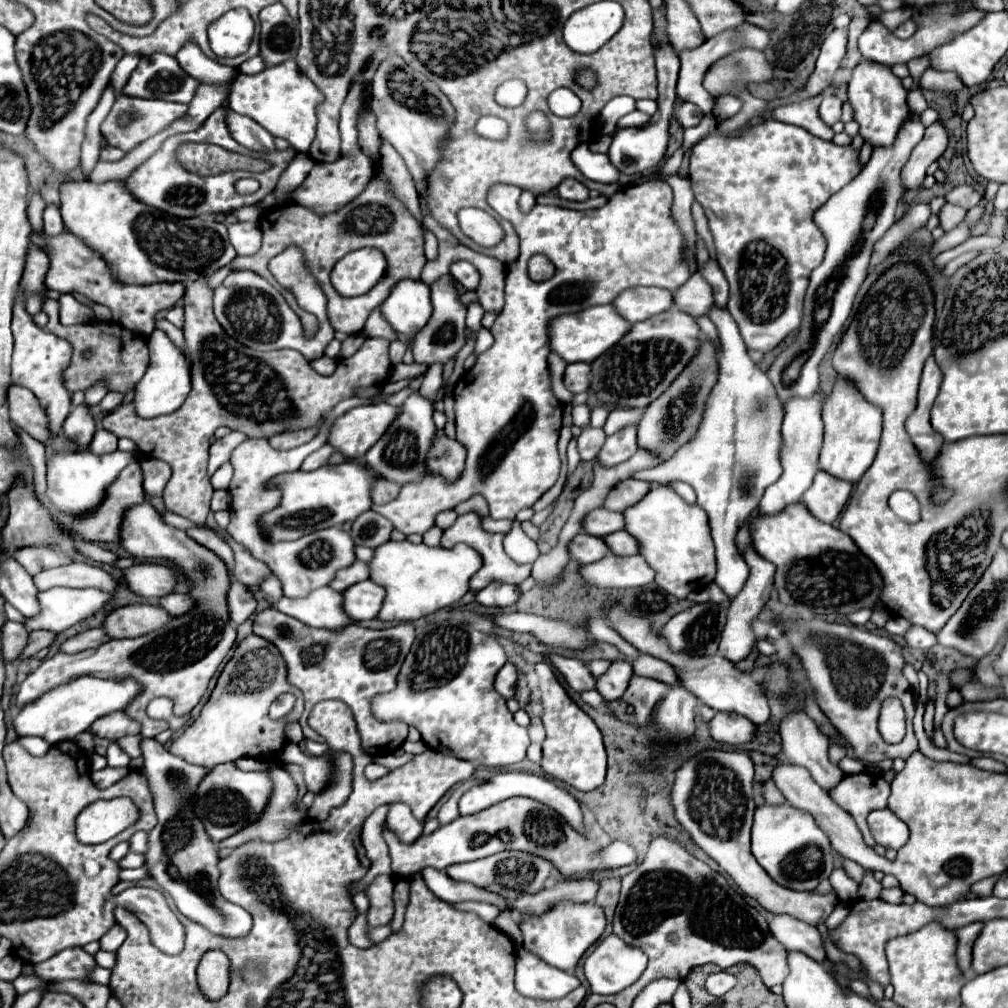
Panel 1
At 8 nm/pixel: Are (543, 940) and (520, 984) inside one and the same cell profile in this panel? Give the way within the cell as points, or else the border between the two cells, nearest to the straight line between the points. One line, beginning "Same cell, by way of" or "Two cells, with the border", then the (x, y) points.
Two cells, with the border (522, 947), (528, 953), (537, 955), (540, 961), (549, 964), (549, 966), (554, 966), (565, 972), (575, 972)

